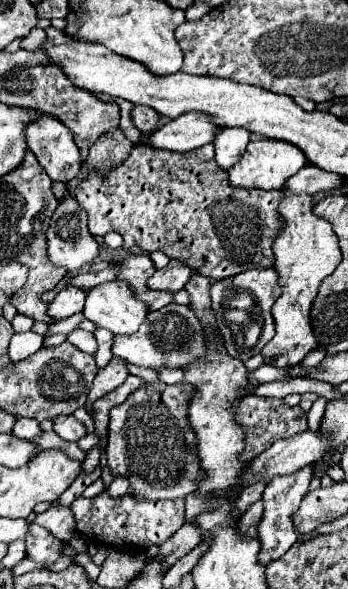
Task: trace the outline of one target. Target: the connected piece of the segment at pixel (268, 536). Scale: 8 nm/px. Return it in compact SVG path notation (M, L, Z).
M305 466L305 468L301 468L293 474L277 476L267 484L267 488L263 492L265 512L263 512L263 520L261 520L261 526L259 526L259 540L261 540L259 560L261 560L261 564L267 566L271 560L281 558L297 542L299 534L293 530L293 522L289 522L289 514L293 514L293 510L297 510L301 498L307 494L311 476L313 476L313 468Z

